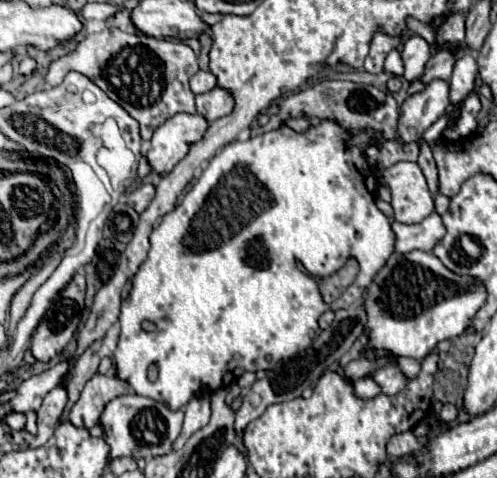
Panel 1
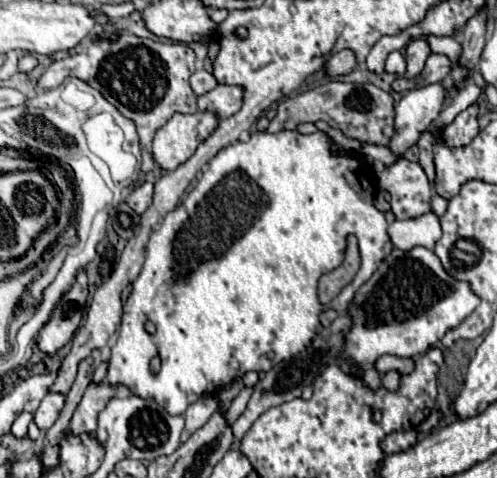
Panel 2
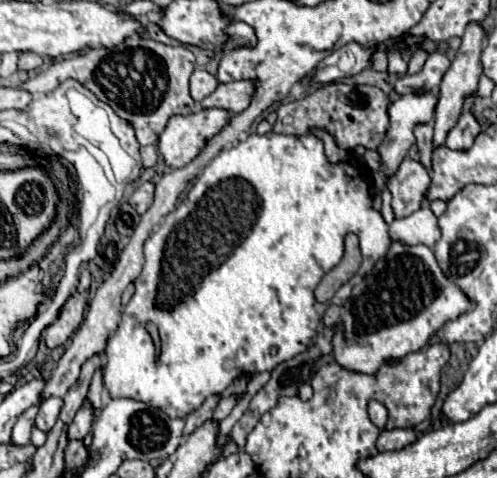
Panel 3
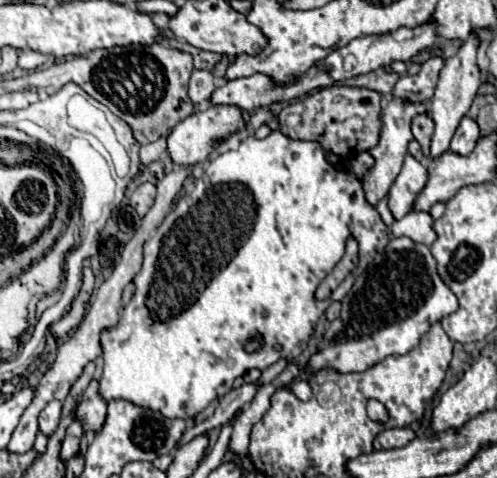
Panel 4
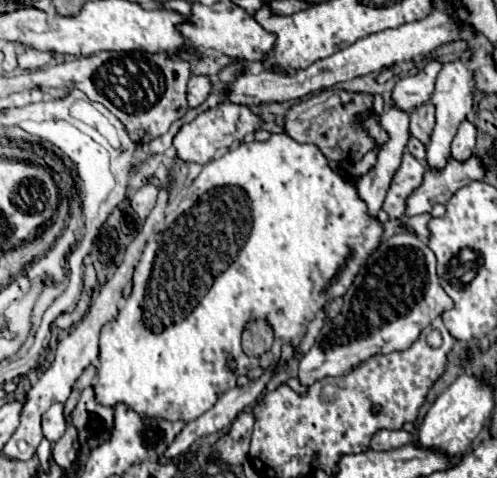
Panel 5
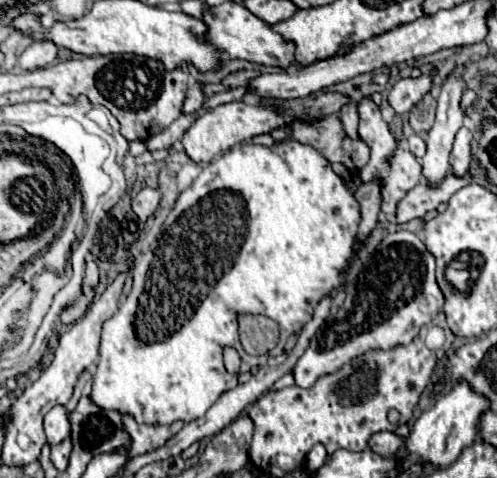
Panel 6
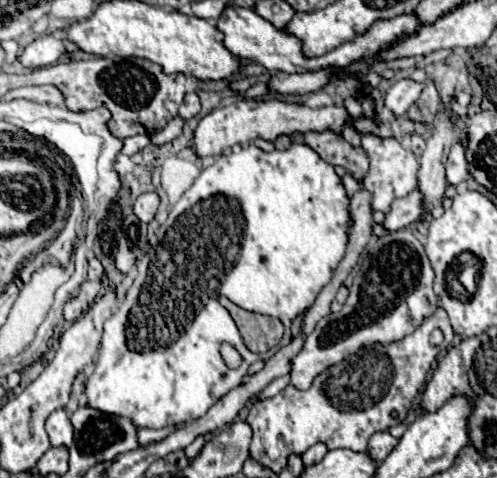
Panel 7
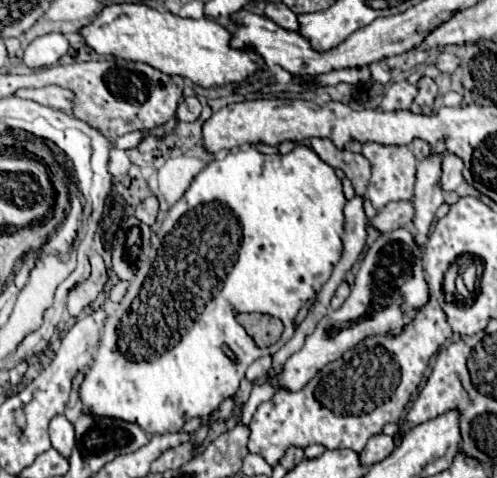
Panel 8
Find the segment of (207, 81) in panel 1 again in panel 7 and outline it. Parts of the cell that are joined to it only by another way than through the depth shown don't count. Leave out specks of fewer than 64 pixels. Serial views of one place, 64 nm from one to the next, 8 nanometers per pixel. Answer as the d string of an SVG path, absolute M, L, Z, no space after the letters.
M196 92L186 94L186 98L184 98L178 114L180 114L184 120L190 120L190 118L194 118L198 112L200 112L200 100L198 100Z

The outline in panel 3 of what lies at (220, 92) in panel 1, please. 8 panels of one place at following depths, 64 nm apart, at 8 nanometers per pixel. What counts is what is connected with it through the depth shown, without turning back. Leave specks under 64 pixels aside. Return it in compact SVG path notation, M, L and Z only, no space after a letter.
M238 80L228 84L218 84L218 88L202 100L204 108L226 108L234 114L244 112L256 92L256 80Z

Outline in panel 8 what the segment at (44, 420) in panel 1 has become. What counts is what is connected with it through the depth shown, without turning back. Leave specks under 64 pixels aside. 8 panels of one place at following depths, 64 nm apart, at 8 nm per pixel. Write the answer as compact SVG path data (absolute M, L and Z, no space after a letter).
M64 416L52 418L52 422L50 422L50 440L52 440L52 446L54 446L64 458L70 458L72 448L76 446L74 426L72 426Z

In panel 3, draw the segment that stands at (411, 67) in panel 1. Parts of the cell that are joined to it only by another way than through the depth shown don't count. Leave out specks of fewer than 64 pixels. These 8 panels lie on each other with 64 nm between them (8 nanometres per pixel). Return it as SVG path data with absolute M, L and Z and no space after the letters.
M416 48L412 58L410 58L410 62L408 62L408 74L416 74L424 66L426 58L428 58L428 54L422 48Z

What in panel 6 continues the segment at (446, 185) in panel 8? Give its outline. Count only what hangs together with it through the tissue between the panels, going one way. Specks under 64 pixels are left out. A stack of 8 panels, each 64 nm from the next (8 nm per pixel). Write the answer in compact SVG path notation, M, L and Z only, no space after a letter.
M460 128L454 140L454 148L450 154L450 174L456 178L464 178L470 168L470 140L472 132L468 128Z

